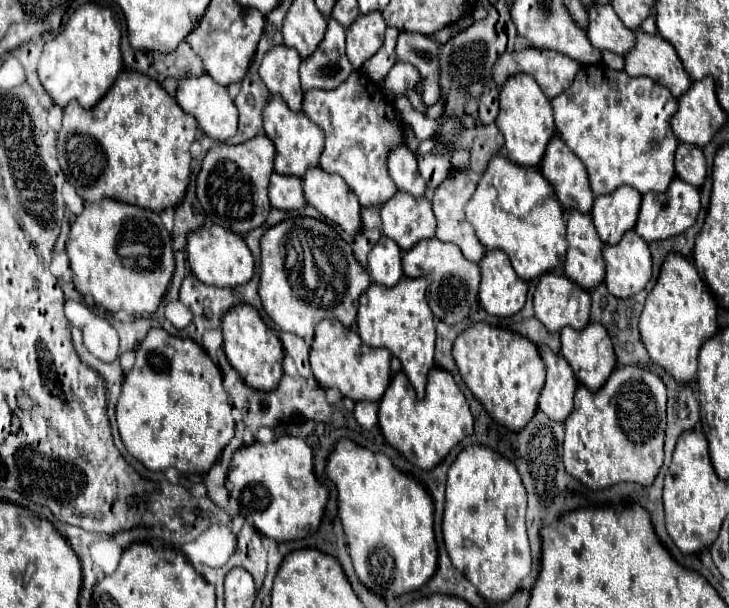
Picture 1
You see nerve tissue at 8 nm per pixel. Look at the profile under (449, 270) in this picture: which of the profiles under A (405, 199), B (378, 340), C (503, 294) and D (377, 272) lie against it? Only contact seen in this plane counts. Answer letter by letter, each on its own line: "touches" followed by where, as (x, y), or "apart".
A: touches (418, 242)
B: touches (425, 292)
C: touches (479, 282)
D: touches (401, 264)

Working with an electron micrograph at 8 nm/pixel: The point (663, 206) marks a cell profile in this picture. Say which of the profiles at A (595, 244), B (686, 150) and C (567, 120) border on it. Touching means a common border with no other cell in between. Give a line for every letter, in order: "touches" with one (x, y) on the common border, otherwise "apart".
A: apart
B: touches (688, 182)
C: touches (660, 192)

